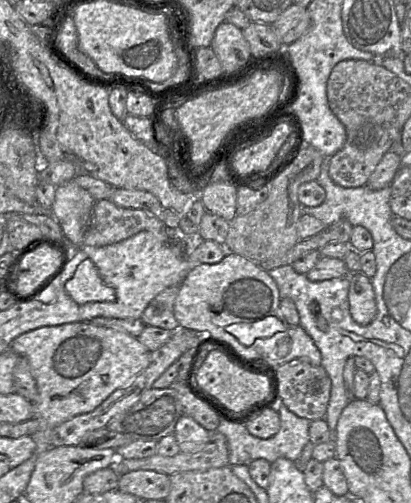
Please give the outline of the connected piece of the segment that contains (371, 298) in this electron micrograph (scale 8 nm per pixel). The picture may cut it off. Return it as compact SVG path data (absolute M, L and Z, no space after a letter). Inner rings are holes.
M362 272L349 274L350 313L360 325L371 323L377 315L377 304L371 279Z

